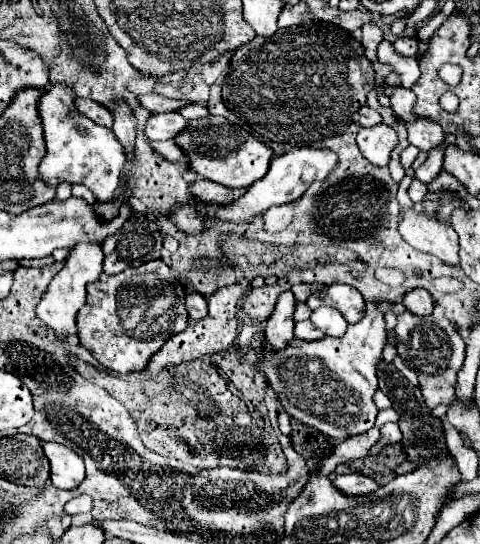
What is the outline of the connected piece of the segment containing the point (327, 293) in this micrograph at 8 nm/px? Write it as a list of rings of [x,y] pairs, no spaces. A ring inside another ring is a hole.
[[[343,283],[329,285],[329,287],[313,293],[307,299],[307,305],[309,305],[309,309],[317,309],[321,305],[335,307],[343,313],[343,317],[349,323],[357,323],[365,313],[365,299],[361,297],[361,293],[355,287],[343,285]]]

